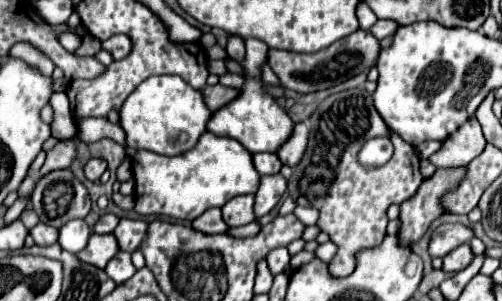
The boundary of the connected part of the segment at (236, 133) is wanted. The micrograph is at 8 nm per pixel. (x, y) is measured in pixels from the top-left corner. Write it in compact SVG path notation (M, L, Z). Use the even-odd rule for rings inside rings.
M252 37L244 39L244 43L246 43L246 59L242 67L244 67L244 75L248 77L246 85L242 87L242 93L236 101L232 101L230 105L224 105L224 109L218 109L212 115L212 121L208 121L208 131L220 137L232 137L240 141L250 153L262 153L262 151L276 153L290 139L294 131L294 121L288 115L288 111L280 107L278 101L258 83L260 65L266 61L266 53L268 53L266 43L262 43L260 39L252 39Z

